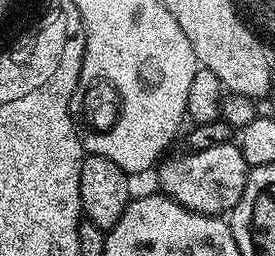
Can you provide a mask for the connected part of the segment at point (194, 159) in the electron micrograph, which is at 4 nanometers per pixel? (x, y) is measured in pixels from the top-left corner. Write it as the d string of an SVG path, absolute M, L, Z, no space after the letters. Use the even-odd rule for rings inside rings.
M230 143L219 147L207 147L203 151L185 151L182 157L166 156L156 170L160 192L175 203L208 217L221 217L232 213L235 203L243 195L243 187L249 178L250 165Z

